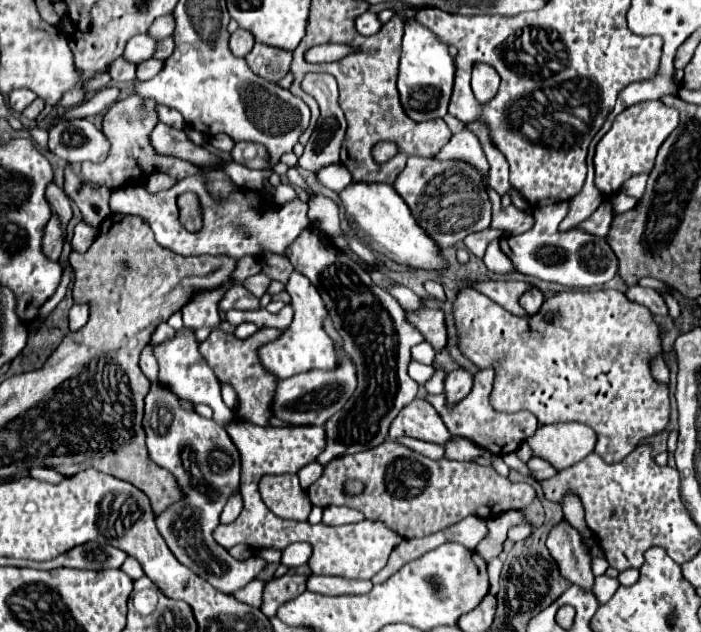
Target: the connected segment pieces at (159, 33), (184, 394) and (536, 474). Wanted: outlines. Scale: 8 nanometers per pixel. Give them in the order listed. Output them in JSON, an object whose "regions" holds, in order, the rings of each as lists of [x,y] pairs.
{"regions":[[[[165,15],[165,17],[159,17],[153,21],[153,25],[149,27],[149,35],[153,35],[153,39],[161,41],[161,39],[167,39],[175,29],[175,21],[173,21],[173,15]]],[[[181,329],[181,331],[177,331],[177,335],[171,341],[157,345],[155,357],[159,361],[159,381],[163,387],[167,387],[169,391],[173,391],[181,399],[191,399],[195,405],[197,405],[197,401],[207,403],[215,413],[213,421],[219,423],[221,427],[225,427],[225,425],[237,421],[237,415],[223,403],[221,385],[219,385],[217,377],[213,375],[213,371],[209,369],[209,365],[205,363],[205,359],[199,355],[197,345],[199,343],[195,341],[193,331],[189,331],[189,329]]],[[[531,457],[531,459],[527,461],[527,467],[529,467],[531,477],[537,479],[537,481],[549,479],[549,477],[553,477],[553,475],[557,473],[557,471],[555,471],[547,461],[543,461],[543,459],[539,459],[539,457]]]]}

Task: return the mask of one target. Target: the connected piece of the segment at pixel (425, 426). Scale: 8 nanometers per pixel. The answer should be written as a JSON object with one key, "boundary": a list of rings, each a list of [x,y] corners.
{"boundary":[[[417,397],[411,405],[407,405],[399,417],[391,423],[389,439],[395,441],[397,437],[415,437],[421,441],[431,441],[443,445],[451,439],[441,415],[437,415],[435,407],[427,403],[423,397]]]}

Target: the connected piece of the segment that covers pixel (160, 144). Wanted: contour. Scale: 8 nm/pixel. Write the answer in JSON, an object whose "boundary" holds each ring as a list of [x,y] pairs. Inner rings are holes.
{"boundary":[[[161,121],[157,123],[157,127],[151,133],[151,143],[153,143],[153,147],[159,155],[181,157],[181,159],[185,159],[189,163],[195,163],[199,167],[203,165],[203,167],[223,169],[223,165],[225,165],[223,159],[219,159],[211,151],[207,151],[205,147],[189,141],[185,129],[175,129],[175,127],[169,127]]]}

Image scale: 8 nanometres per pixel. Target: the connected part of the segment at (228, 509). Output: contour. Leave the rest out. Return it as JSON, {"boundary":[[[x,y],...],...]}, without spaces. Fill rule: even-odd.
{"boundary":[[[235,493],[235,495],[231,495],[231,497],[227,499],[227,503],[225,503],[225,509],[223,509],[223,513],[221,513],[221,523],[231,523],[231,521],[235,521],[235,519],[239,517],[239,513],[241,513],[241,495]]]}

